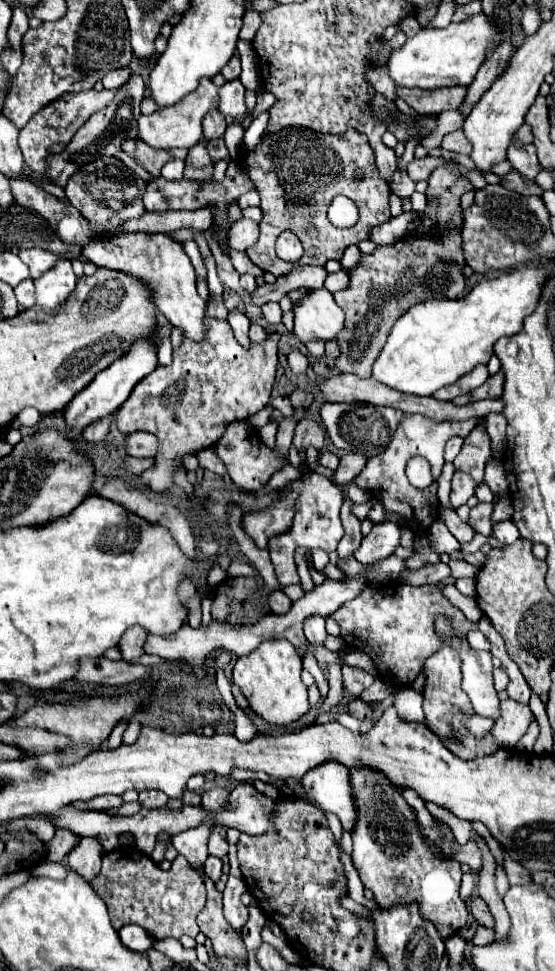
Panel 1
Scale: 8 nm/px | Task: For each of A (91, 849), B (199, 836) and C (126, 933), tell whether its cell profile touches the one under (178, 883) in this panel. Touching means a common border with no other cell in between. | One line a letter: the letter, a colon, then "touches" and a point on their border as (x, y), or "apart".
A: touches (100, 867)
B: touches (189, 863)
C: touches (137, 925)

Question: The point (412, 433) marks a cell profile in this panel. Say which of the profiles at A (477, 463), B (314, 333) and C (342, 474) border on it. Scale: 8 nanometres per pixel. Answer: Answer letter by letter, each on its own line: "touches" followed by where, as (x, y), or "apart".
A: touches (471, 430)
B: apart
C: touches (360, 471)

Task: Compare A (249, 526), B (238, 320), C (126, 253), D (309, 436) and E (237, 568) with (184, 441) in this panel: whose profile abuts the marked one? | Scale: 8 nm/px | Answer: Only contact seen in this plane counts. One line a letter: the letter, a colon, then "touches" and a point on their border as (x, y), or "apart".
A: apart
B: touches (235, 336)
C: touches (204, 332)
D: apart
E: apart

